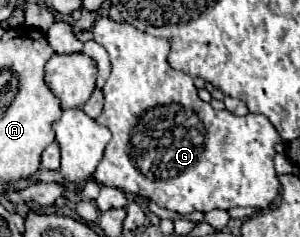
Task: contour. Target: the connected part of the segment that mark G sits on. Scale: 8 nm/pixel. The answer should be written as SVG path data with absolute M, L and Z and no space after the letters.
M98 17L92 33L94 41L108 51L112 63L112 73L102 87L104 109L96 119L112 131L104 157L94 171L98 183L148 197L158 207L180 215L230 207L254 207L260 211L270 207L280 193L280 181L274 171L274 145L280 143L282 137L264 115L248 113L238 117L230 111L216 111L210 103L204 103L196 93L192 77L166 63L166 55L170 51L170 43L166 43L166 39L146 35L128 23L116 23L110 17Z

